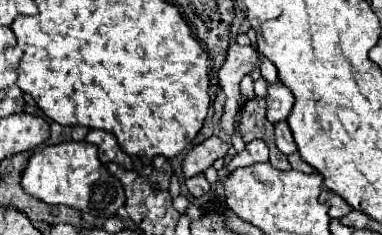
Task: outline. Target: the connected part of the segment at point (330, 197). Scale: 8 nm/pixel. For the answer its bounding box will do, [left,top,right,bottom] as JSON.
[318,190,352,218]

